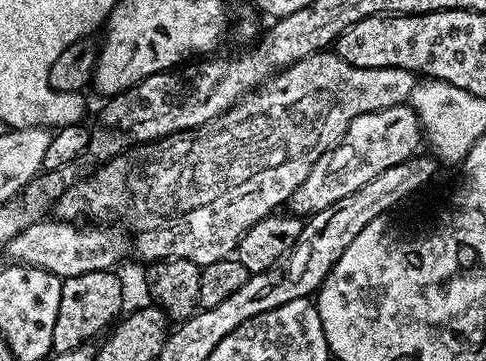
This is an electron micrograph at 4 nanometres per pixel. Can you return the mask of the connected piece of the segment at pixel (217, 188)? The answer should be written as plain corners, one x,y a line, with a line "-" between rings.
333,50
314,52
300,62
296,62
292,66
288,66
271,76
261,88
254,89
249,96
245,96
237,104
233,104
224,115
208,121
202,127
192,128
189,132
173,132
163,140
155,140
153,144
139,144
130,148
127,152
122,152
108,161
99,163
94,176
88,177
87,180
79,178
64,190
64,194
59,198
56,205
57,215
67,222
77,221
79,219
77,216
87,216
90,219
87,221
90,222
121,222
125,231
132,237
133,251
135,248
138,251
139,258
146,260
145,262
153,262
155,260
190,260
193,264
199,266
220,262
227,259
237,249
240,238
249,228
266,216
277,213
281,209
278,207
281,204
283,207
289,201
290,195
296,190
296,186
300,186
300,182
304,182
304,178
308,178
312,166
316,166
318,159
325,152
329,152
331,148
335,148
335,146
342,143
342,140
346,137
348,126
352,126
352,122
356,118
360,118
360,114
384,110
397,104
406,104
410,99
415,83
415,73
408,70
400,70
399,68
361,68
360,66
352,66
348,62
344,62
344,58
340,58
338,53

